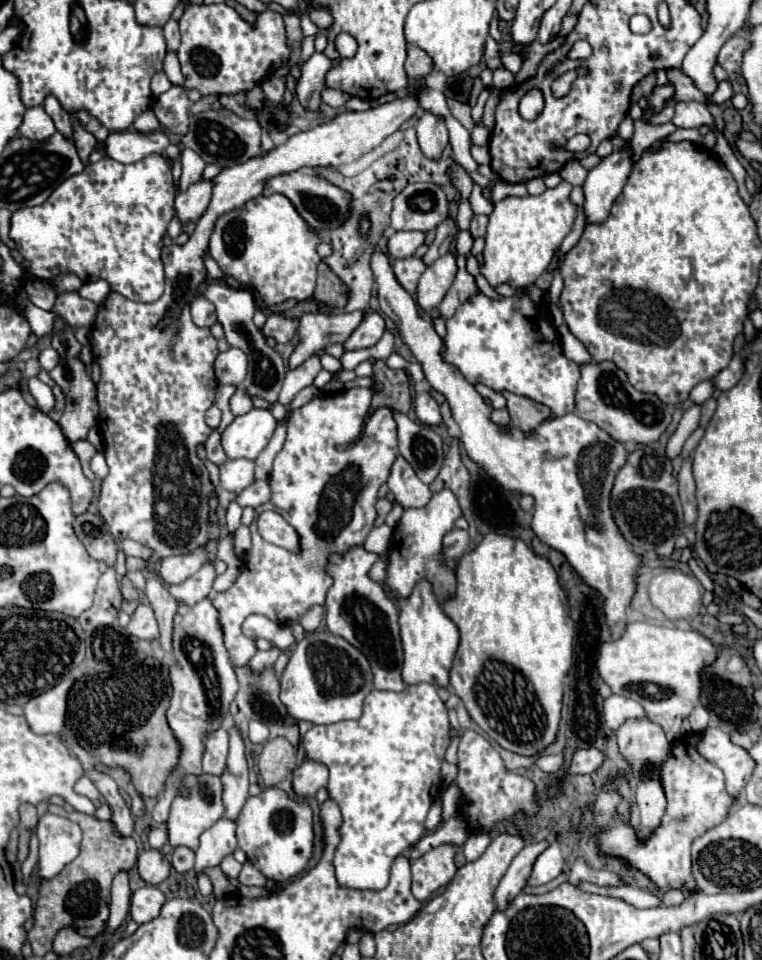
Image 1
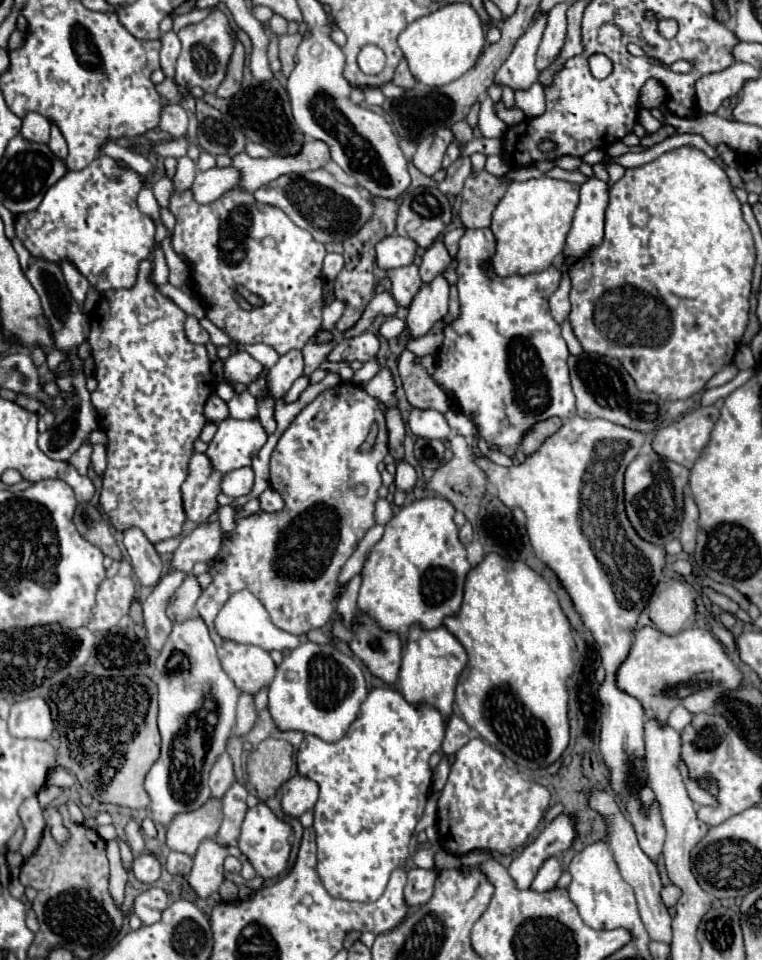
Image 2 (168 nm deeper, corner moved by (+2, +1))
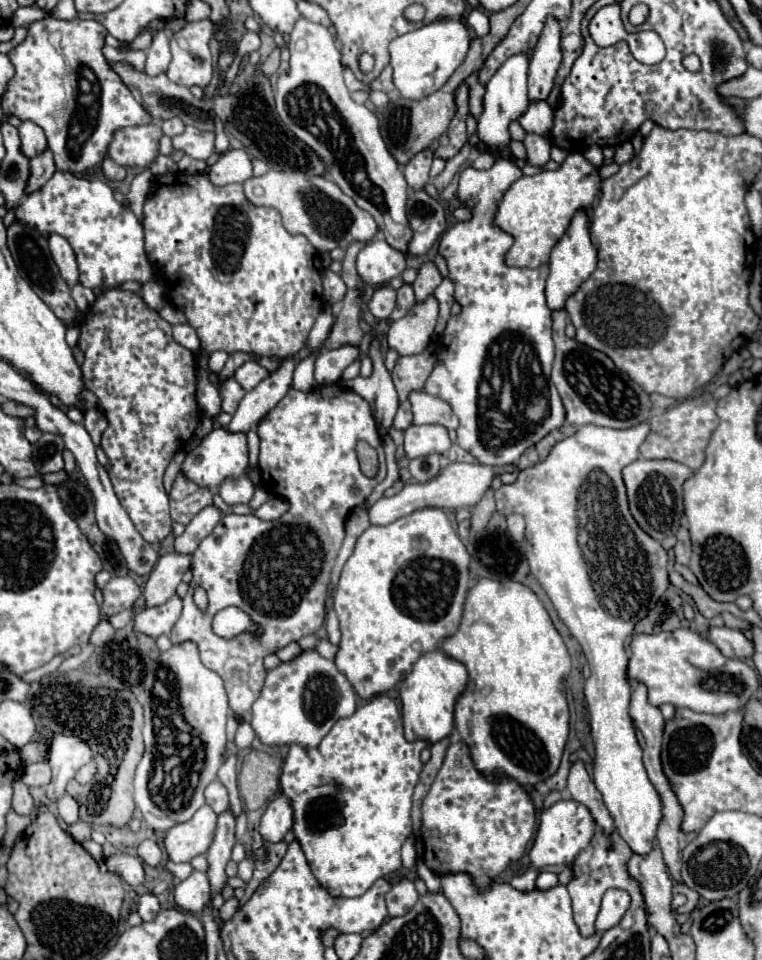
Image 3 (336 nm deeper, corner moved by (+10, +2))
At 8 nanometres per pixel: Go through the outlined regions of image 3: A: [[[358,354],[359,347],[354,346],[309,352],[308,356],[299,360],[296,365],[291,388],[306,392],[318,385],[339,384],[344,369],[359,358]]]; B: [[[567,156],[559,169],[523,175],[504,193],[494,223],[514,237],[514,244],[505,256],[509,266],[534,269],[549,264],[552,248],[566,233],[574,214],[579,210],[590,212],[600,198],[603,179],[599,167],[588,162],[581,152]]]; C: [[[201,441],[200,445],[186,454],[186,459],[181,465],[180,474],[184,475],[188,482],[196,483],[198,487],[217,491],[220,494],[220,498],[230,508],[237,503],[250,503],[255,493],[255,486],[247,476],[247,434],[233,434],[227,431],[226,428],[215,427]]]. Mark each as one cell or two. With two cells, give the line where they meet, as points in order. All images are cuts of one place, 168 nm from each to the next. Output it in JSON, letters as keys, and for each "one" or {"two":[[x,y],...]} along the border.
{"A":{"two":[[317,352],[314,361],[313,377],[318,384]]},"B":"one","C":{"two":[[246,474],[228,478],[217,487],[217,490]]}}

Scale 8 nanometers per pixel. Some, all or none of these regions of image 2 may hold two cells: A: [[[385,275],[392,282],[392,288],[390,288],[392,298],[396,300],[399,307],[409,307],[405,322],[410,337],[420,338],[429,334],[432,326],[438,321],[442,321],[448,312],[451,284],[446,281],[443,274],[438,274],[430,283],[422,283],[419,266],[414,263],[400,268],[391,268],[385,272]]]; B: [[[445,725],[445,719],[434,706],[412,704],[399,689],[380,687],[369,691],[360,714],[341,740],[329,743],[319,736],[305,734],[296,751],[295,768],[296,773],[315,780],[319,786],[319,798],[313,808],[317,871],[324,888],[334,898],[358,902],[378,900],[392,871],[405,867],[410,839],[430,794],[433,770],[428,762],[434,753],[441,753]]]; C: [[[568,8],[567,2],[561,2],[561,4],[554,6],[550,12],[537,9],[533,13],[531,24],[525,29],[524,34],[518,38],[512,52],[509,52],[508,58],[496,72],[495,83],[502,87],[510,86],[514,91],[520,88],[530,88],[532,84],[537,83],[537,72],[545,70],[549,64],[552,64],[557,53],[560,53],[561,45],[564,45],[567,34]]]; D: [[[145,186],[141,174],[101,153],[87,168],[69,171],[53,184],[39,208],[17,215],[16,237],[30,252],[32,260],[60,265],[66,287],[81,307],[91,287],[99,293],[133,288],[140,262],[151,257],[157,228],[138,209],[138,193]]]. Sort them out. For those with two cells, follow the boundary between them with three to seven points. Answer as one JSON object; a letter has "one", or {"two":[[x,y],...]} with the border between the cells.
{"A":{"two":[[423,283],[414,294],[409,306]]},"B":"one","C":{"two":[[547,12],[545,27],[534,57],[534,65],[539,70]]},"D":{"two":[[59,264],[64,260],[70,262],[91,286]]}}

